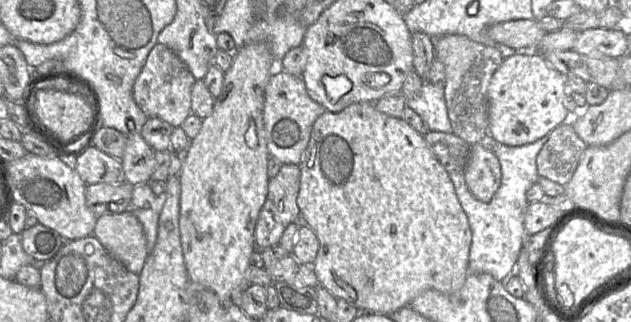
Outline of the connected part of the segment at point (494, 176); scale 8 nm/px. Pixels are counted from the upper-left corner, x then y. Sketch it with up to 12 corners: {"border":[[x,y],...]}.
{"border":[[471,145],[463,173],[470,193],[489,202],[501,184],[498,158]]}

